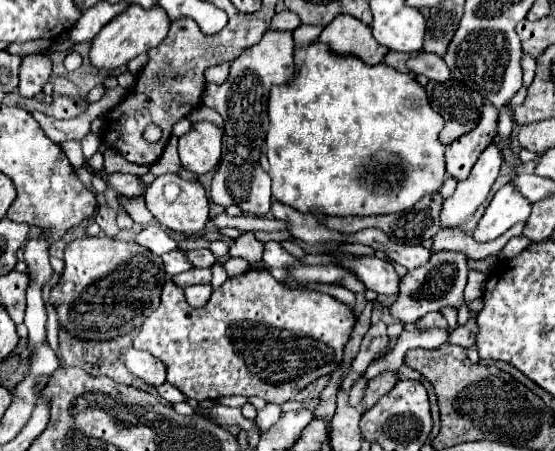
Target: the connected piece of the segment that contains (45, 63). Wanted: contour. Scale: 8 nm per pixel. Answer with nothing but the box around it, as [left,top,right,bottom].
[19,54,51,96]

